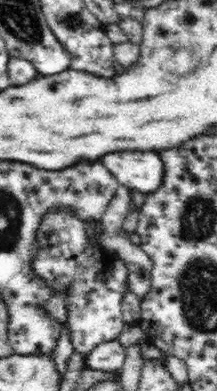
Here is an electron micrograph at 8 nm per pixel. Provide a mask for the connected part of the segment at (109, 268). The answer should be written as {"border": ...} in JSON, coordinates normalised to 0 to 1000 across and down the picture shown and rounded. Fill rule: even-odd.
{"border":[[[263,524],[226,529],[180,560],[157,588],[147,632],[129,670],[134,703],[189,719],[230,752],[281,762],[286,785],[300,790],[304,818],[286,831],[313,859],[336,895],[396,913],[442,885],[479,875],[512,875],[548,864],[548,854],[581,844],[585,829],[558,777],[576,757],[594,752],[594,683],[576,662],[484,650],[493,627],[479,624],[479,601],[493,593],[470,563],[373,555],[346,529],[318,524]],[[438,639],[456,639],[465,660],[438,660]]]}

